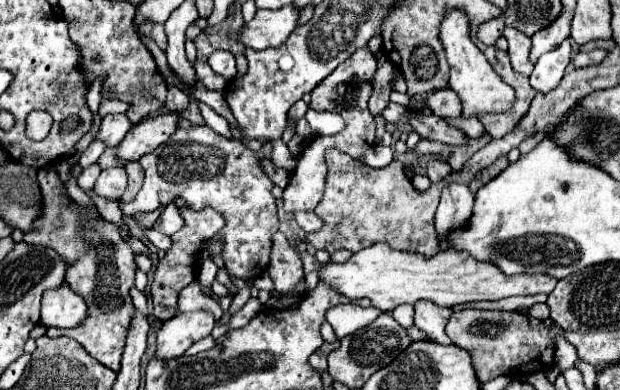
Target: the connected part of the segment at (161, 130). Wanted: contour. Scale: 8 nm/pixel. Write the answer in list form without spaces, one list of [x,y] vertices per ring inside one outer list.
[[[157,113],[141,121],[139,125],[133,125],[133,129],[117,147],[117,157],[121,161],[137,161],[145,153],[169,141],[169,137],[177,129],[177,123],[179,123],[177,113]]]

